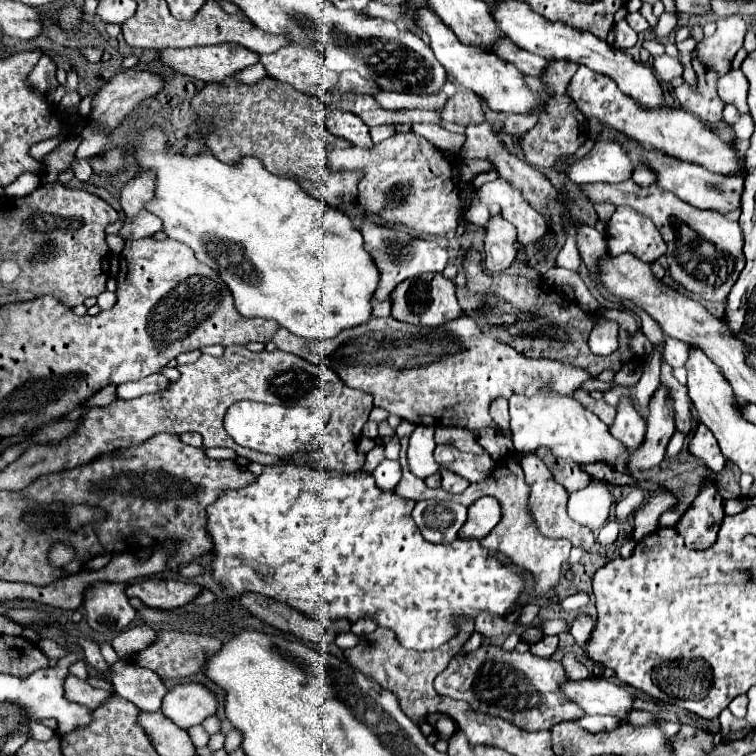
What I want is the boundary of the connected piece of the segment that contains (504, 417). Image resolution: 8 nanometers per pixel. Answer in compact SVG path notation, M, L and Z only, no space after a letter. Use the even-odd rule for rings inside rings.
M498 399L498 401L494 401L490 413L492 413L494 421L496 421L502 429L508 429L508 427L510 427L510 425L508 425L510 417L508 417L508 401L506 401L506 399Z

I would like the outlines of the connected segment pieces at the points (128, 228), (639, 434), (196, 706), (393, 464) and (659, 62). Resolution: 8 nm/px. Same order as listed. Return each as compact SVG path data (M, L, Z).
M140 171L122 187L120 203L122 209L126 211L126 221L120 231L122 239L152 237L154 233L162 231L162 221L158 219L158 215L150 215L150 211L146 211L146 203L152 197L154 197L154 173Z
M622 397L620 403L616 405L616 419L610 425L610 433L618 441L622 441L630 451L642 445L646 435L646 421L636 411L632 399Z
M184 683L172 687L164 701L162 701L162 713L176 723L180 729L190 729L194 725L200 725L206 717L216 713L216 699L214 695L196 683Z
M384 459L374 471L372 471L374 479L376 479L376 485L382 489L382 491L394 491L400 477L402 477L402 471L400 471L400 463L398 461L390 461L390 459Z
M668 55L656 57L656 59L654 59L654 63L652 63L652 67L654 67L656 75L658 75L658 77L660 77L664 83L670 83L674 77L682 75L682 71L684 71L682 63L680 63L678 59L668 57Z

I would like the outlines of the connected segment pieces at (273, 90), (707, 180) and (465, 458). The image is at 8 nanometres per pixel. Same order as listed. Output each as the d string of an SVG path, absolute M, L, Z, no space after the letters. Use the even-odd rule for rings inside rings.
M264 77L262 81L254 85L226 85L226 83L208 83L200 93L192 97L192 113L196 117L206 119L206 115L216 115L216 131L206 137L206 147L214 153L216 159L220 159L226 165L236 165L244 157L256 157L262 161L262 165L286 179L294 179L302 191L306 191L312 197L318 197L326 205L340 207L342 203L350 203L356 197L356 183L360 179L358 173L332 173L330 167L324 161L322 149L332 149L332 147L348 147L350 143L334 137L326 127L324 127L324 115L326 107L320 101L320 97L298 93L294 87Z
M640 147L640 155L646 161L648 169L656 175L656 187L664 187L664 191L678 195L682 201L692 203L700 209L716 209L722 213L728 213L740 205L740 193L744 185L742 175L714 175L696 163L680 161L650 147Z
M436 445L434 459L442 469L458 473L464 479L468 479L470 483L488 479L494 469L494 461L488 453L482 453L482 455L462 453L450 445Z

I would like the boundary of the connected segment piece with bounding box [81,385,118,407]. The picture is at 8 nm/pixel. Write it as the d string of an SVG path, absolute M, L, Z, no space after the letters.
M108 385L95 393L84 405L81 405L81 407L107 406L117 399L116 386Z

